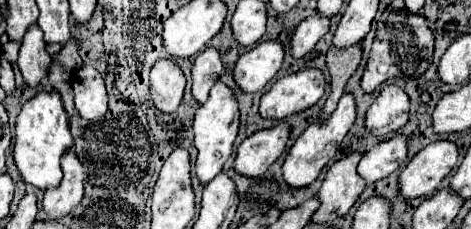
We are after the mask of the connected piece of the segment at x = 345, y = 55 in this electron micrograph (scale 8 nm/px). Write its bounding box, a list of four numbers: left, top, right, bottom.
[319,44,361,122]

